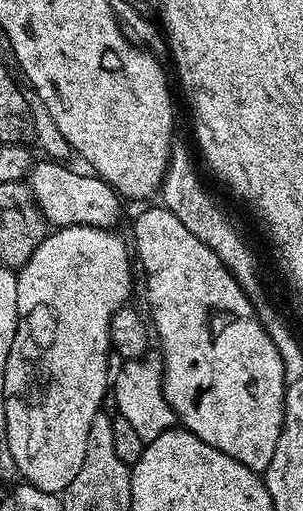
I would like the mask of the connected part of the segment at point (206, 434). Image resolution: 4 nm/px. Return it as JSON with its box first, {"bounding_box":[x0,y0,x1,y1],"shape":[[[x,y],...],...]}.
{"bounding_box":[132,205,286,472],"shape":[[[163,205],[142,211],[132,226],[132,234],[136,237],[134,254],[139,269],[140,266],[144,269],[148,281],[147,313],[155,337],[156,334],[160,337],[164,349],[162,385],[168,407],[176,413],[179,425],[198,436],[198,440],[210,444],[210,448],[218,448],[218,452],[238,460],[246,468],[263,472],[270,468],[274,448],[278,448],[278,436],[282,436],[286,383],[282,356],[278,356],[274,340],[270,340],[260,323],[257,307],[216,253]]]}

